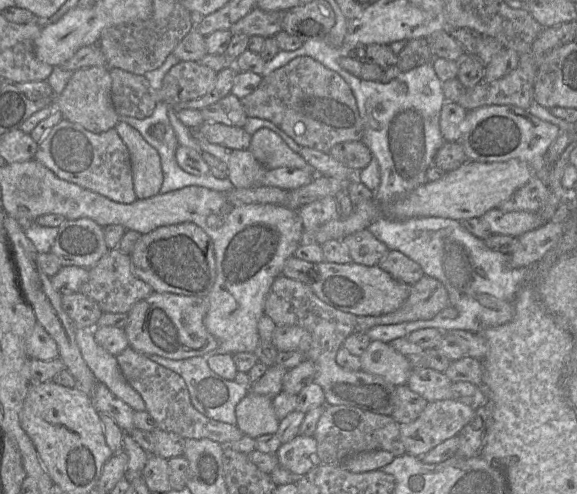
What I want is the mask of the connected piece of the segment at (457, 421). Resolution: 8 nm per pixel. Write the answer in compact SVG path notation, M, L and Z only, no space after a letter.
M454 399L429 402L419 417L410 423L400 424L401 441L406 452L420 457L443 441L456 436L472 420L475 410Z

